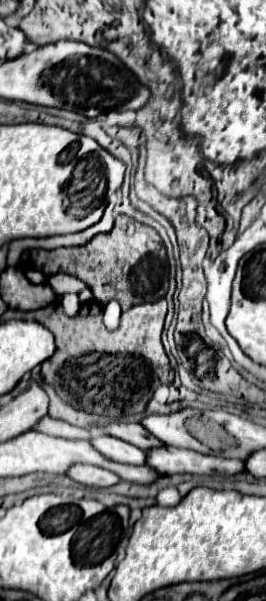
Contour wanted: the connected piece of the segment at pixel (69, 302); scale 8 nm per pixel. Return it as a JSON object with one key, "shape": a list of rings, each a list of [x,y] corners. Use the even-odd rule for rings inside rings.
{"shape":[[[75,293],[63,295],[60,302],[63,304],[65,314],[69,317],[74,317],[80,310],[79,299]]]}

